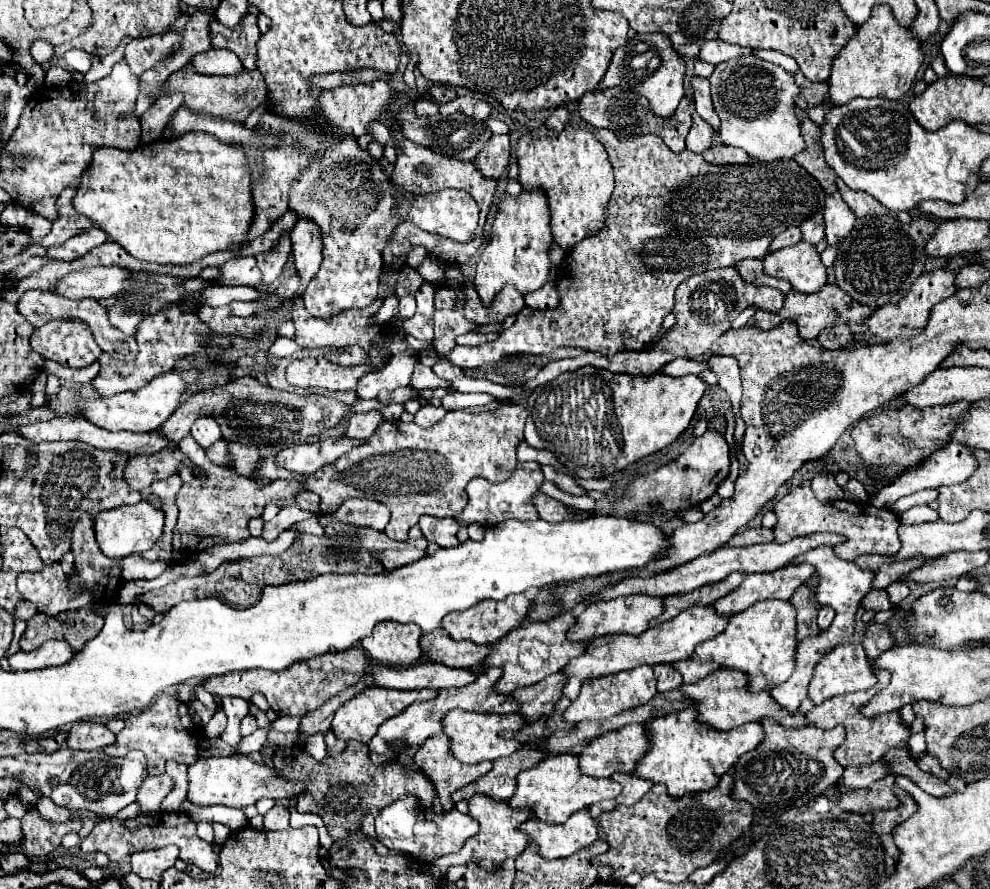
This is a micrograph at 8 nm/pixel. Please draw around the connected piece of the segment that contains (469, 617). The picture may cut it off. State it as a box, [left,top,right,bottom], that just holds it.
[442,595,530,645]

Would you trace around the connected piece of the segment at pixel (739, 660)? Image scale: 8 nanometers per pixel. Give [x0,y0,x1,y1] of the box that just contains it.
[696,599,796,691]

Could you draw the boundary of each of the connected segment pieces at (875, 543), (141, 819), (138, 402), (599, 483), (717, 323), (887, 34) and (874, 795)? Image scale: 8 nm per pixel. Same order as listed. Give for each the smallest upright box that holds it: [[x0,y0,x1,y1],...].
[[774,483,900,561],[82,813,218,873],[42,373,186,433],[572,473,613,491],[514,267,784,407],[830,5,924,105],[840,775,898,815]]

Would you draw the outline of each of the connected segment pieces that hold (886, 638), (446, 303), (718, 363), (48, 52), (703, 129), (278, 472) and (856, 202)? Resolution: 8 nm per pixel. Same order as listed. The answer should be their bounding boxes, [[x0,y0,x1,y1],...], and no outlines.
[[862,621,894,663],[434,287,456,309],[710,355,742,411],[34,39,54,65],[686,113,714,153],[256,455,296,479],[836,179,890,217]]

